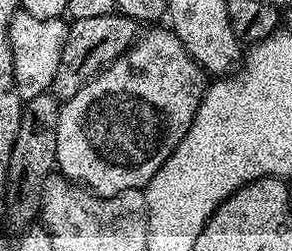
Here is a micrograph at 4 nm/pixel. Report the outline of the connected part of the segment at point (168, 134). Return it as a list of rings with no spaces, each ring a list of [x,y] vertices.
[[[147,28],[136,37],[120,58],[115,58],[99,71],[73,97],[60,105],[57,120],[57,156],[55,165],[62,177],[88,189],[103,198],[112,198],[123,190],[146,187],[161,164],[181,144],[189,124],[209,85],[205,71],[191,58],[185,44],[170,28]]]

